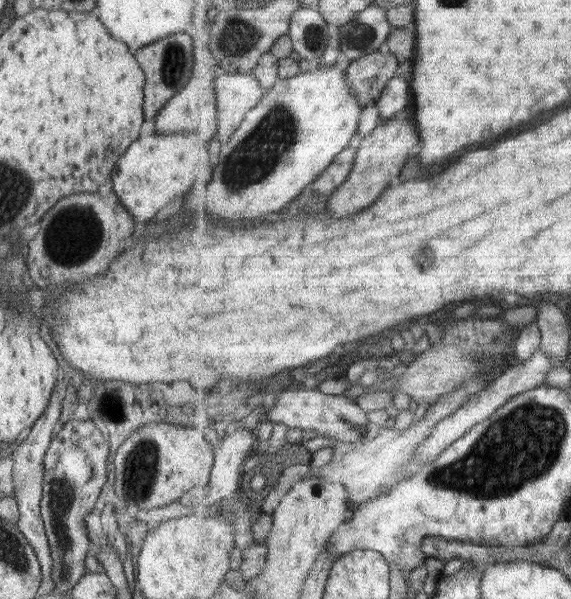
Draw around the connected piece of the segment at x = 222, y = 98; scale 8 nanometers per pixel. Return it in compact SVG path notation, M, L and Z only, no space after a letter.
M221 69L216 77L218 95L219 119L218 125L221 135L218 136L225 143L237 133L243 125L249 112L255 109L268 95L267 89L255 73L229 73Z

